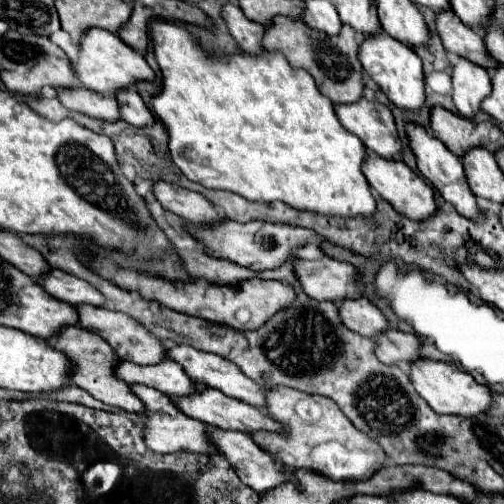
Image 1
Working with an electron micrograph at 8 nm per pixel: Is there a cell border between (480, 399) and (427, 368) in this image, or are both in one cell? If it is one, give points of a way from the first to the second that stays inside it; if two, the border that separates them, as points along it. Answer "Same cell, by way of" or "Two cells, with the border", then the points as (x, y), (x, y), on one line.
Same cell, by way of (461, 391)

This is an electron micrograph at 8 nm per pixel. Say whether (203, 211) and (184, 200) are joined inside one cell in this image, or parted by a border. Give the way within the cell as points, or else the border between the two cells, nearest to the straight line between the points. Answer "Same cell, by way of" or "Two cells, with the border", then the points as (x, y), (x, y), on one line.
Same cell, by way of (194, 208)

